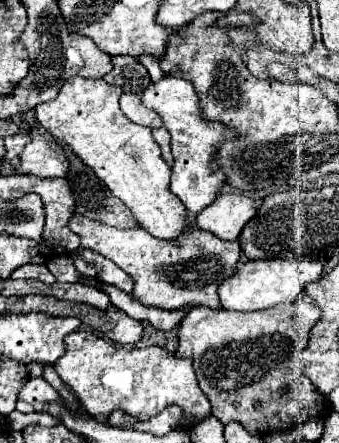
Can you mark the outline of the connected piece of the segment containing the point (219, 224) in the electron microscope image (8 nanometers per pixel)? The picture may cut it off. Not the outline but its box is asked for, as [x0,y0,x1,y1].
[196,194,256,240]

